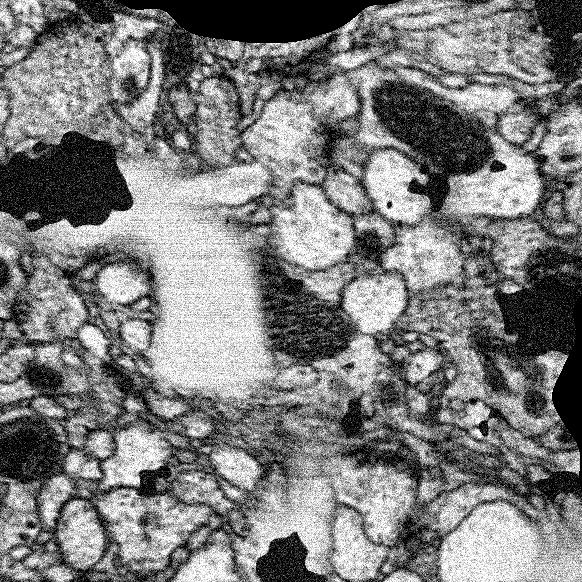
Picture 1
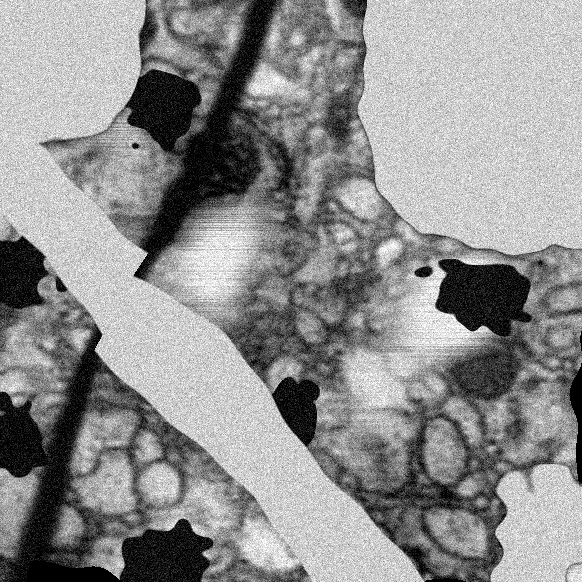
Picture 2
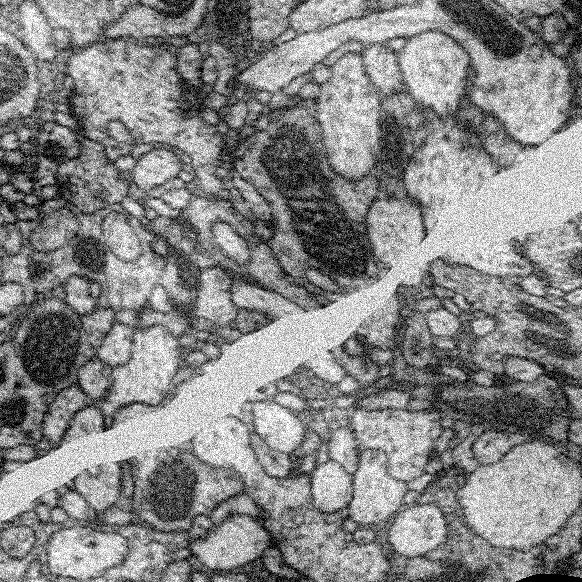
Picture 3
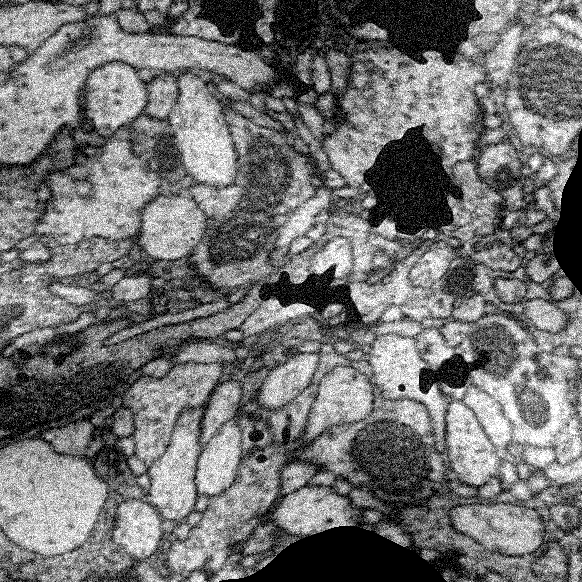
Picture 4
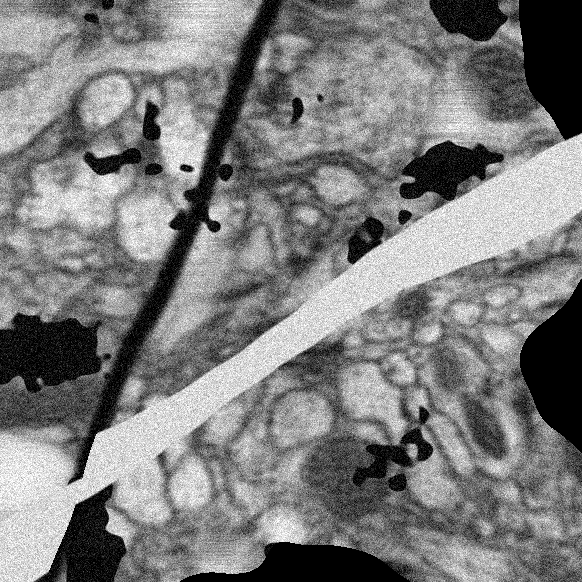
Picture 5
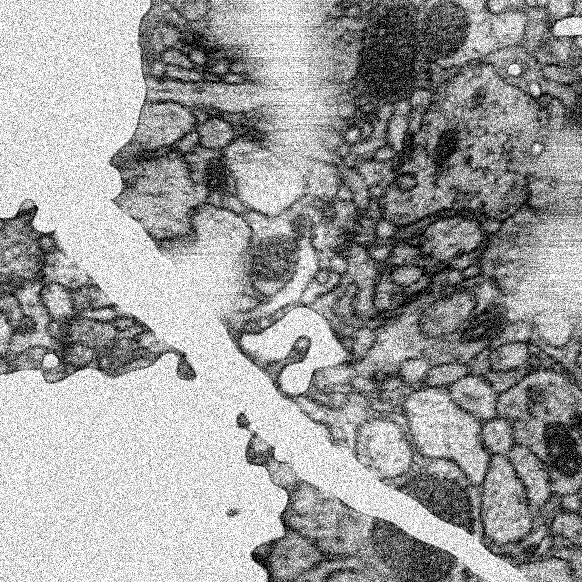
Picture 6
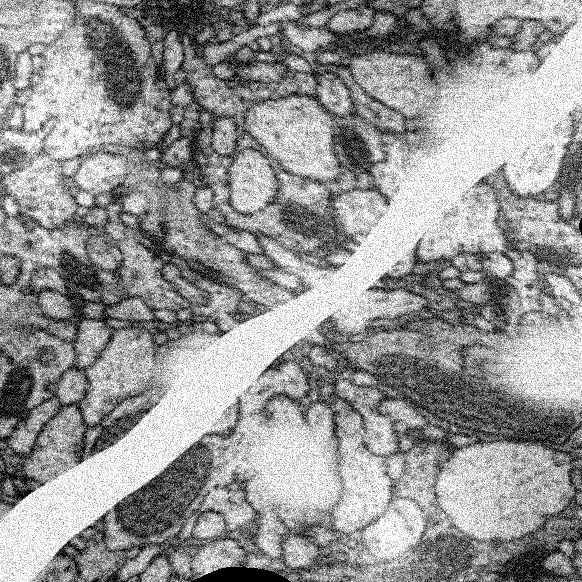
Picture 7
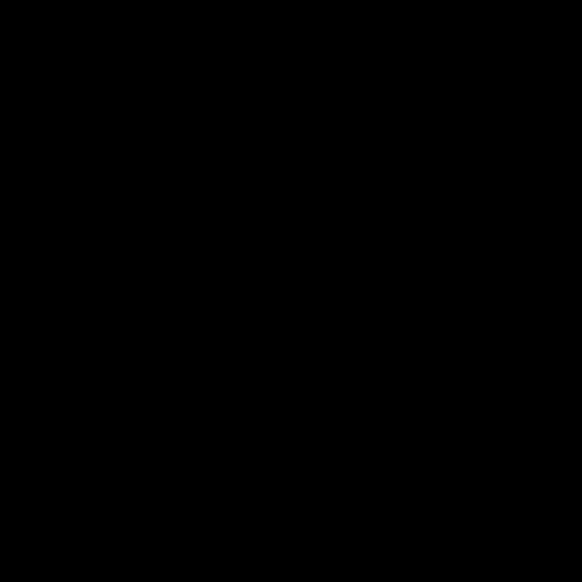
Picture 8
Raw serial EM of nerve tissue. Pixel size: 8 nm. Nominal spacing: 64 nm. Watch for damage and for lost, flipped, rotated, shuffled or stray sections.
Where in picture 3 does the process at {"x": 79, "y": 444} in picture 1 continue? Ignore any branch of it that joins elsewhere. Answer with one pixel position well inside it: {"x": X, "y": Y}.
{"x": 96, "y": 325}

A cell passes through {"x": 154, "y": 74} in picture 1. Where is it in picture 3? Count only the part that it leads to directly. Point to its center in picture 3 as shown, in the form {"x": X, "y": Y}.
{"x": 142, "y": 22}

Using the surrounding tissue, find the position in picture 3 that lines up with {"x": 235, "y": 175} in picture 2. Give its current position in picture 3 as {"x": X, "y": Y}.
{"x": 291, "y": 181}

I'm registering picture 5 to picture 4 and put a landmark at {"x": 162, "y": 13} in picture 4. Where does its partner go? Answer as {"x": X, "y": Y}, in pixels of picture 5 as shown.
{"x": 151, "y": 17}

